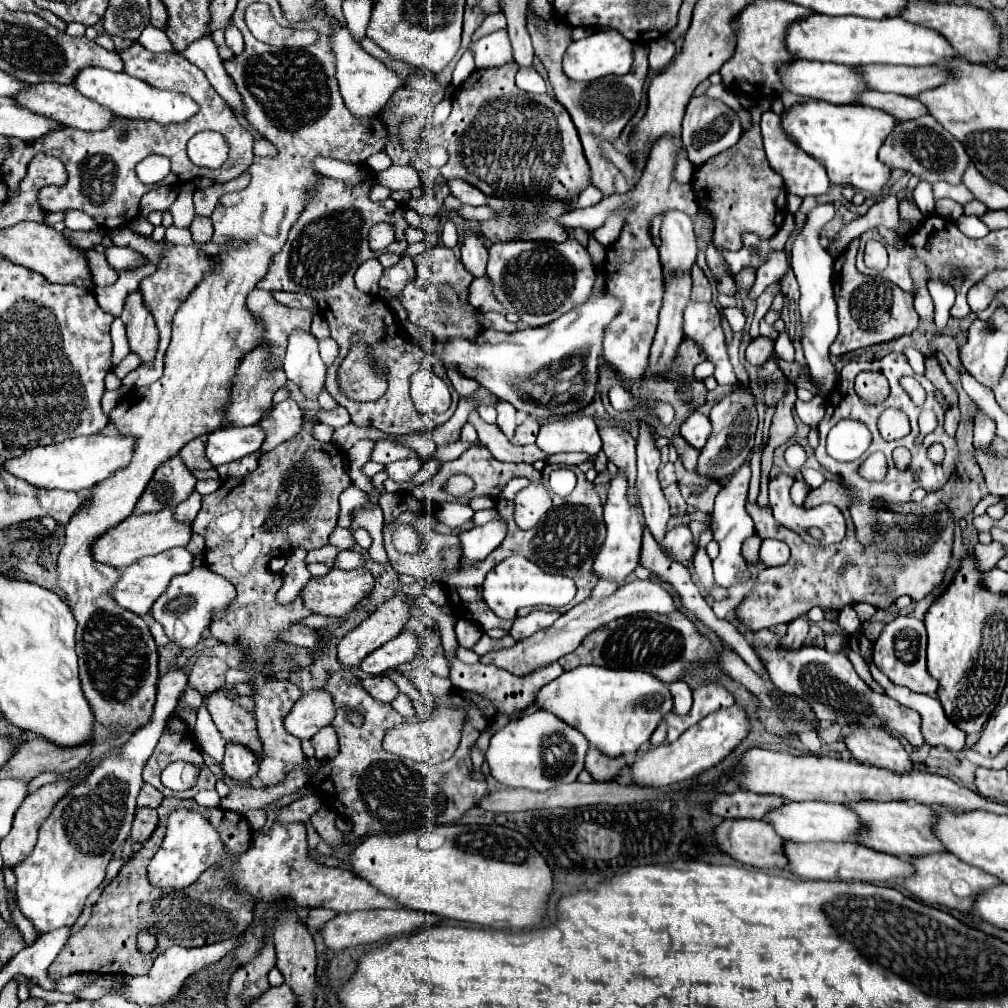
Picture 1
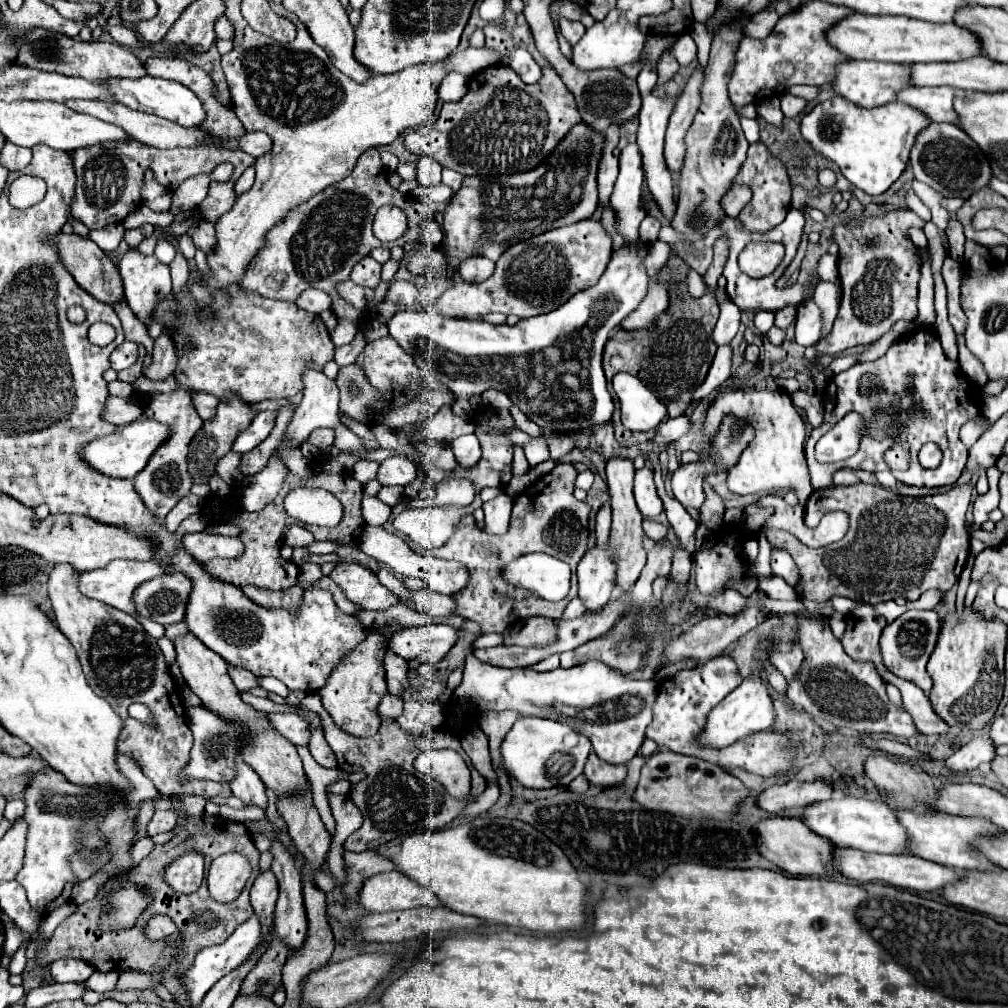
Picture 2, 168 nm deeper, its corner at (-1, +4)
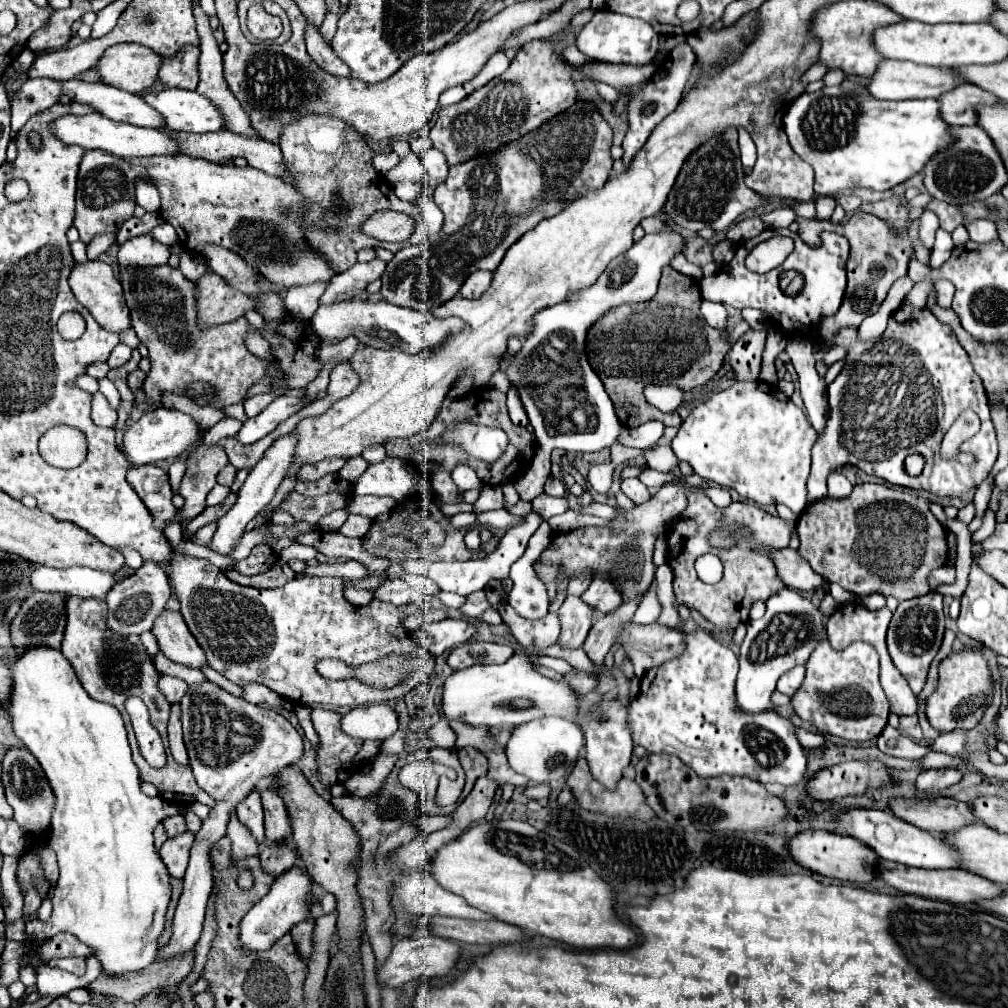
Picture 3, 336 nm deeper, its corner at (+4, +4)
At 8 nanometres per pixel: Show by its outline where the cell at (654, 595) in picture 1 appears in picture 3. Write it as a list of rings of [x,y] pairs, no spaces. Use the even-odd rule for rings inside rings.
[[[465,642],[451,650],[449,666],[461,670],[473,664],[503,664],[509,660],[509,646],[491,642]]]

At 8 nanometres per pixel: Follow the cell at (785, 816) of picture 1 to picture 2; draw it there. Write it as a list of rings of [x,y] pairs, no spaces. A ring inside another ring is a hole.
[[[836,796],[826,802],[816,802],[804,808],[804,824],[830,838],[840,848],[856,848],[876,854],[912,854],[908,848],[908,832],[902,828],[898,816],[886,802],[862,800],[850,796]]]

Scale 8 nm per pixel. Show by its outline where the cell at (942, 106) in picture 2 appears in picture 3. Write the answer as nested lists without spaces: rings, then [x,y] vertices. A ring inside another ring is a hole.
[[[959,84],[949,92],[943,92],[939,98],[939,112],[941,118],[949,126],[973,126],[975,124],[975,106],[979,104],[995,104],[999,98],[993,94],[973,86],[973,84]]]

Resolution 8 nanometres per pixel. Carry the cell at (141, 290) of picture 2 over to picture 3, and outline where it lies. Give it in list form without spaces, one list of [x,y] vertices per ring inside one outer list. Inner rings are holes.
[[[137,236],[119,248],[119,268],[149,268],[163,266],[169,258],[169,248],[155,242],[151,236]]]

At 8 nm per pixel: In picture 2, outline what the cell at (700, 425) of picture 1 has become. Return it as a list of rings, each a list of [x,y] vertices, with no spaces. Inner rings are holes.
[[[678,416],[678,418],[670,418],[666,422],[662,422],[656,428],[656,434],[650,438],[650,442],[654,442],[656,446],[660,444],[672,444],[678,438],[682,438],[686,432],[692,430],[692,422],[688,416]]]

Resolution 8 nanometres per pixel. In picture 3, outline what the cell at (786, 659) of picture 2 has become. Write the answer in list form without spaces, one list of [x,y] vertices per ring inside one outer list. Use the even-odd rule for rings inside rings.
[[[803,666],[791,668],[789,672],[785,672],[785,674],[779,678],[777,690],[783,692],[783,694],[787,694],[787,696],[793,696],[793,692],[797,692],[797,688],[801,686],[803,676],[805,676],[805,668],[803,668]]]

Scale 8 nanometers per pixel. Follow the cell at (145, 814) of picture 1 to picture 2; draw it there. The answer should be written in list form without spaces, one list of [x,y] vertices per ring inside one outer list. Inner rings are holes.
[[[154,812],[152,820],[148,822],[148,836],[156,836],[160,832],[170,832],[176,826],[178,818],[174,812]]]

